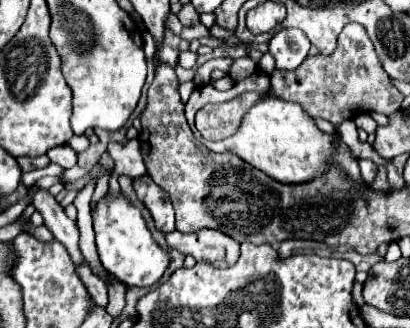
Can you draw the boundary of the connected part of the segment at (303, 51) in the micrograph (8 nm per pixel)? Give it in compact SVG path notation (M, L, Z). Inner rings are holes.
M282 29L270 41L270 53L278 69L296 69L310 51L310 41L300 29Z

